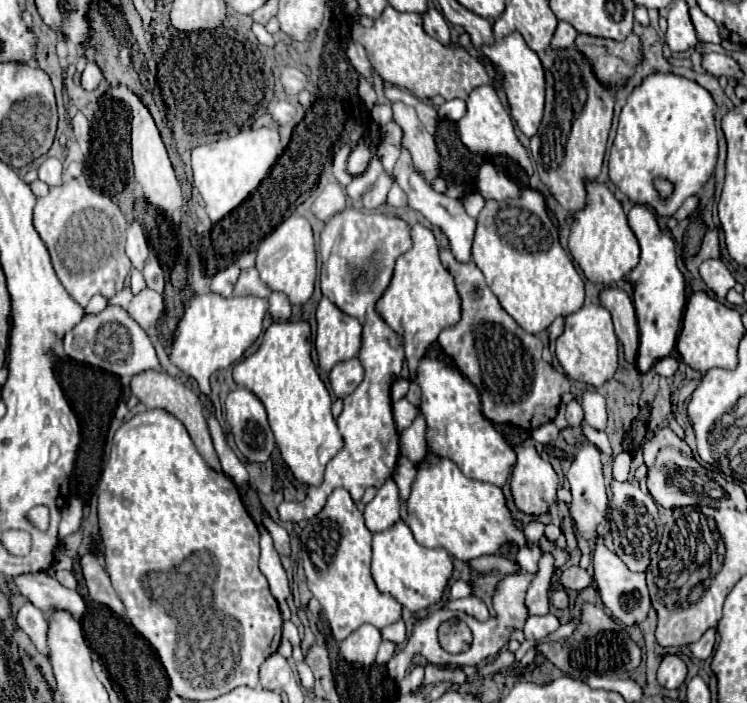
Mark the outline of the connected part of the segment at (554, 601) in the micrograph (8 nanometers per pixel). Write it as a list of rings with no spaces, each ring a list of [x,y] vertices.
[[[554,582],[554,586],[550,586],[550,590],[548,590],[548,600],[550,600],[550,606],[554,606],[554,608],[558,608],[558,610],[566,610],[566,608],[570,608],[570,598],[568,598],[568,592],[566,592],[566,588],[564,586],[560,586],[560,584],[556,584]]]

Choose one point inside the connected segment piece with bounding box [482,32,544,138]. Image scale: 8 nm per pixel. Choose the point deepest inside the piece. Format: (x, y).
(523, 74)

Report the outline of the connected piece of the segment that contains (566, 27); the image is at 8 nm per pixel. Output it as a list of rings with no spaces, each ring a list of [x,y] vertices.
[[[558,22],[558,28],[556,28],[556,34],[552,38],[550,48],[558,48],[558,50],[572,48],[576,36],[578,36],[578,32],[568,22]]]

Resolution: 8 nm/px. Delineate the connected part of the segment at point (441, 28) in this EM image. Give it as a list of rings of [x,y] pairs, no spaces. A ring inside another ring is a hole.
[[[428,8],[424,14],[424,30],[438,42],[450,42],[450,30],[444,16],[436,8]]]

